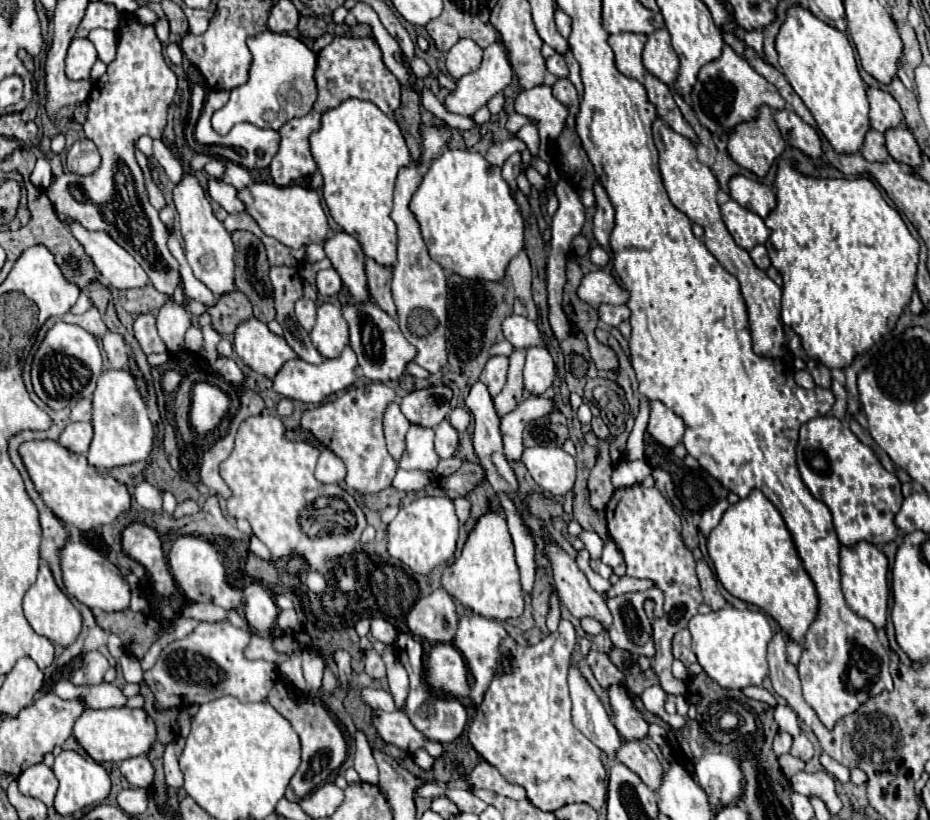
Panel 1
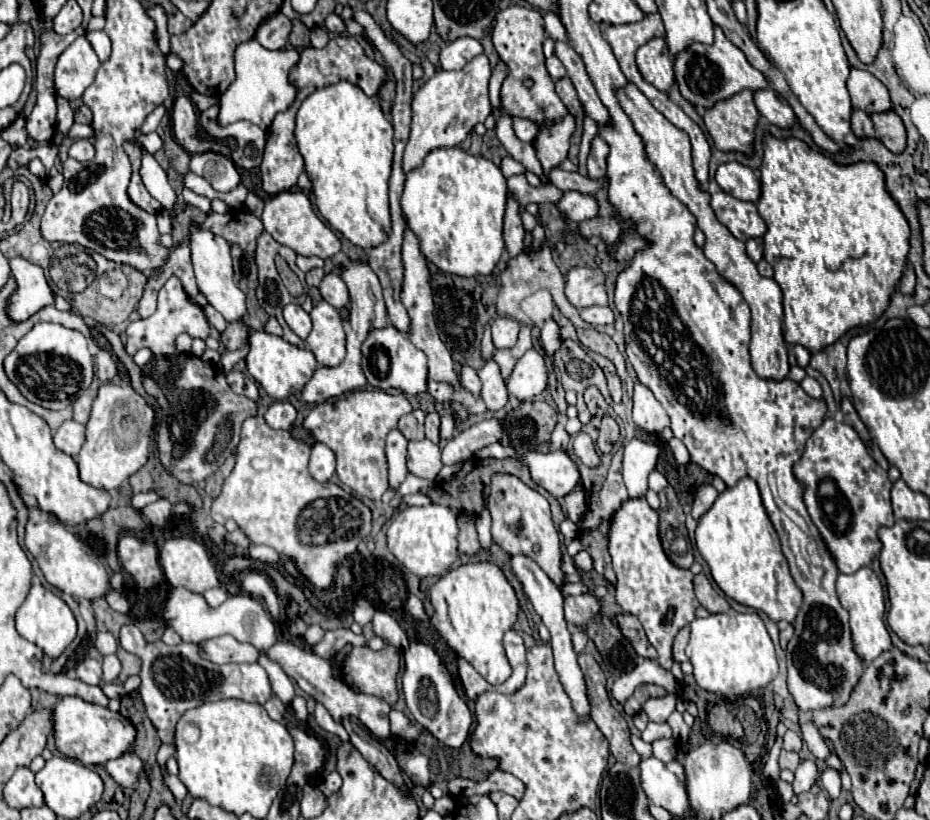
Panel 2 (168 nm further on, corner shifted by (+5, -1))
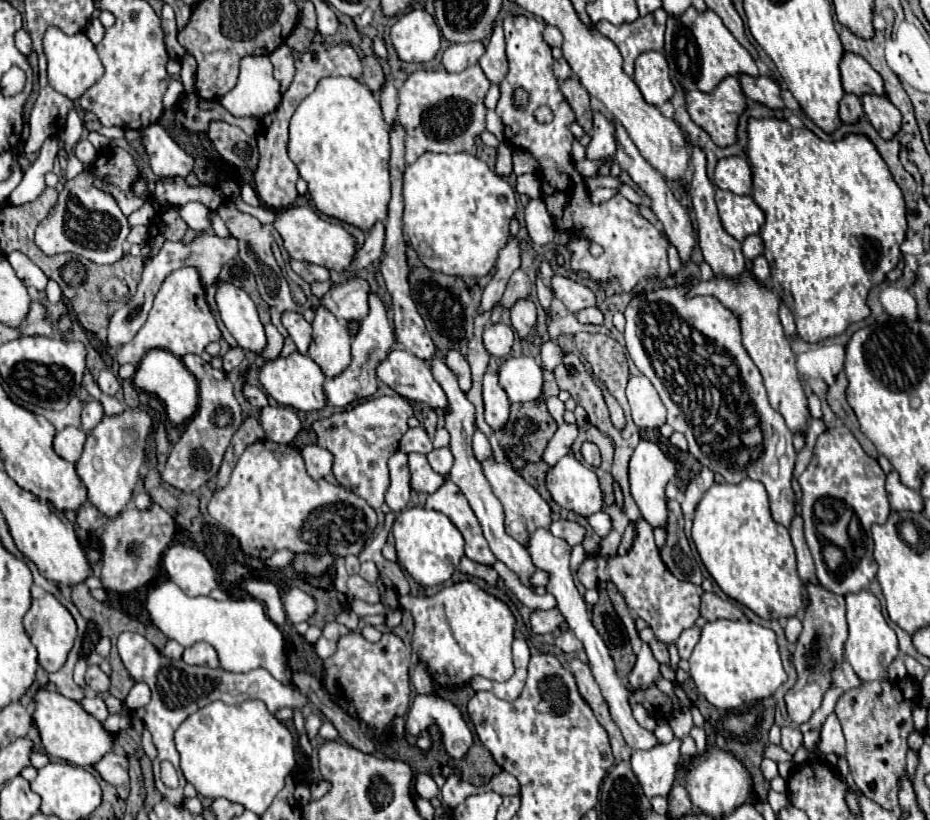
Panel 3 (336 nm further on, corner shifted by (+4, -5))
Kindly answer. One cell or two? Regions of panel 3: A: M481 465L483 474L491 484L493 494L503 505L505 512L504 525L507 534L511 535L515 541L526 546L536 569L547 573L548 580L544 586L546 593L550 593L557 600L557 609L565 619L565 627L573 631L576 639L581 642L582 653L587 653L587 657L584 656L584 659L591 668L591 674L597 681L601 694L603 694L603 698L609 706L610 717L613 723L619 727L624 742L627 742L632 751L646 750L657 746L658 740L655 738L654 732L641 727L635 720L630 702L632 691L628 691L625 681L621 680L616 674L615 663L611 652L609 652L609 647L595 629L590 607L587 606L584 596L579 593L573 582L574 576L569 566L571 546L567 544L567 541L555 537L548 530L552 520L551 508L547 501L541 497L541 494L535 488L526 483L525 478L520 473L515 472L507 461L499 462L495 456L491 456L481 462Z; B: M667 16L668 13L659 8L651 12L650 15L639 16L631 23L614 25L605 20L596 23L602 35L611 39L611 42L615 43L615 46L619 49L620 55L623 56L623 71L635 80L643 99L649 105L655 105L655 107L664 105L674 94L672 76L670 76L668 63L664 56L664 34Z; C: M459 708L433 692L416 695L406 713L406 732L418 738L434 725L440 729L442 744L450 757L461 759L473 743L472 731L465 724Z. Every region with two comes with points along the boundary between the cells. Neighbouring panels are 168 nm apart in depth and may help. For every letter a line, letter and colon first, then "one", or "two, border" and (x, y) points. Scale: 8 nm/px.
A: two, border (547, 528), (536, 528), (528, 537), (526, 545)
B: two, border (663, 52), (659, 50), (643, 52), (634, 61), (632, 75)
C: one

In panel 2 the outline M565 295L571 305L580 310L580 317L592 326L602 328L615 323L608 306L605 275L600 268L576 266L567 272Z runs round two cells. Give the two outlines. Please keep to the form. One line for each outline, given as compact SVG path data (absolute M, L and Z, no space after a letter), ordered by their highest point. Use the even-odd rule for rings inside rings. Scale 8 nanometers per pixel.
M576 266L567 272L565 295L571 305L584 310L593 305L608 306L605 275L600 268Z
M593 305L593 307L586 307L584 310L580 311L582 320L599 328L603 326L612 326L612 324L615 323L614 315L609 306Z

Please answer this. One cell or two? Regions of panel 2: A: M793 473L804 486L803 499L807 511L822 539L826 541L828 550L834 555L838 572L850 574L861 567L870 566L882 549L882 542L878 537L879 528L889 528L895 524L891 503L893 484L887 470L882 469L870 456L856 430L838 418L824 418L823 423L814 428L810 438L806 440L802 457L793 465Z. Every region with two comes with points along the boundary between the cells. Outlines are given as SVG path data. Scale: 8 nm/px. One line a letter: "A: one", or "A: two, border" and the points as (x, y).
A: one

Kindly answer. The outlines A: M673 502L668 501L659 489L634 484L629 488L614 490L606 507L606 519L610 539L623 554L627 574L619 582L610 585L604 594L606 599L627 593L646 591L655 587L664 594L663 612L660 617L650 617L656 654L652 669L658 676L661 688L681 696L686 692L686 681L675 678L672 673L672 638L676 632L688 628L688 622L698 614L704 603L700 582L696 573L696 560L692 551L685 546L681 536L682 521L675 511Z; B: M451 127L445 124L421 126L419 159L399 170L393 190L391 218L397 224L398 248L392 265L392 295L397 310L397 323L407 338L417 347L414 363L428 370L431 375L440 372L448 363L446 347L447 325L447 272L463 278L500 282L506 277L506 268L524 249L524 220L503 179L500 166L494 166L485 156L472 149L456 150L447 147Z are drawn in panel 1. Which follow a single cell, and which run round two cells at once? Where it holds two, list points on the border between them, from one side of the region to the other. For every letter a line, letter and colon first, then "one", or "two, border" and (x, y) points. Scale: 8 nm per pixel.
A: two, border (626, 576), (648, 580), (653, 586)
B: two, border (446, 147), (430, 164), (408, 203), (420, 226), (428, 253), (446, 272)

